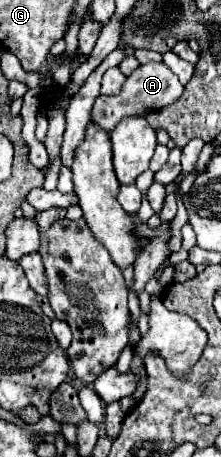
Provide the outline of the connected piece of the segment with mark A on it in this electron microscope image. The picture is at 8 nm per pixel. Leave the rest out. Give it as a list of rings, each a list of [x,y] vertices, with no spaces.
[[[164,63],[140,65],[132,75],[126,77],[118,95],[100,95],[92,107],[92,121],[104,131],[112,131],[126,117],[144,117],[166,105],[172,105],[184,91],[180,79]]]

